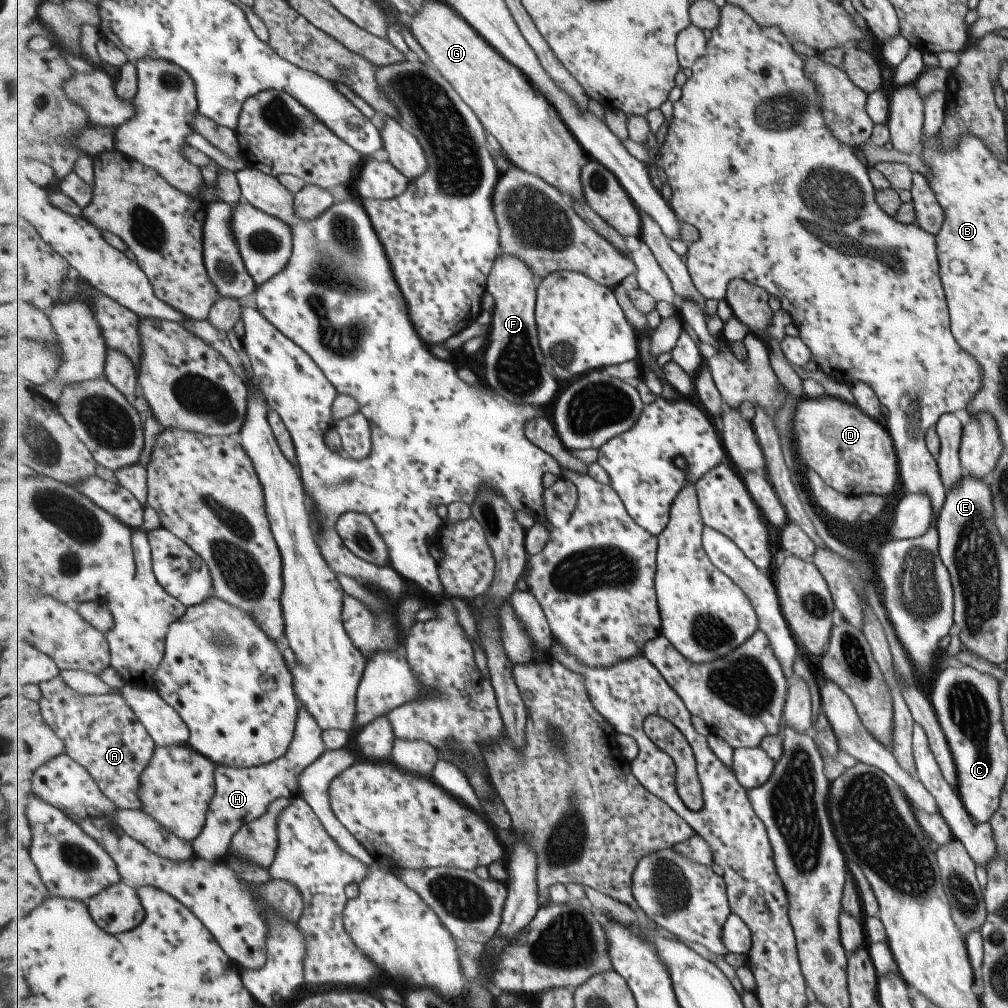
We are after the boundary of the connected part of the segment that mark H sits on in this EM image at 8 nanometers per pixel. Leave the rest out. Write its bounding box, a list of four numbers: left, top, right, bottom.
[192,708,328,862]

